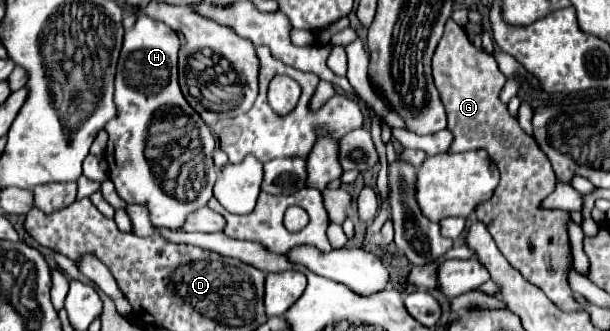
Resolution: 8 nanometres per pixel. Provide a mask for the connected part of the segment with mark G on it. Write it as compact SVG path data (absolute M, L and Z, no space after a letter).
M450 19L434 51L432 73L446 107L448 131L454 135L448 153L484 149L500 171L500 185L488 201L476 205L476 217L486 223L506 261L516 267L526 281L540 287L560 311L582 311L584 307L572 297L568 283L572 269L568 237L570 211L542 207L542 201L554 191L554 171L534 137L522 131L516 117L512 117L508 107L500 101L506 75L498 69L496 59L478 51L468 35L464 35L464 27Z

